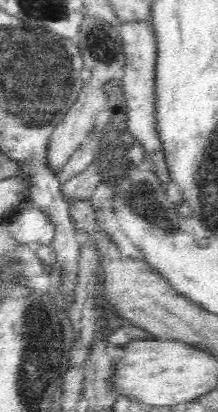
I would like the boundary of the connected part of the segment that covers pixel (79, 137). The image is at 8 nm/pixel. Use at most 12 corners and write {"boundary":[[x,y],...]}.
{"boundary":[[104,84],[82,92],[47,146],[58,174],[107,111]]}

